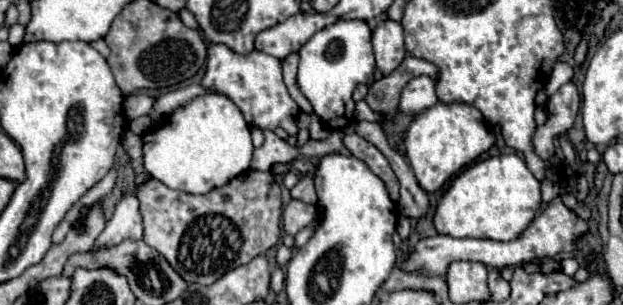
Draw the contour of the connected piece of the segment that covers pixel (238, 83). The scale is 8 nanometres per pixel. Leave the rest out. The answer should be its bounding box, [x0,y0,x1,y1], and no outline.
[200,45,300,135]

